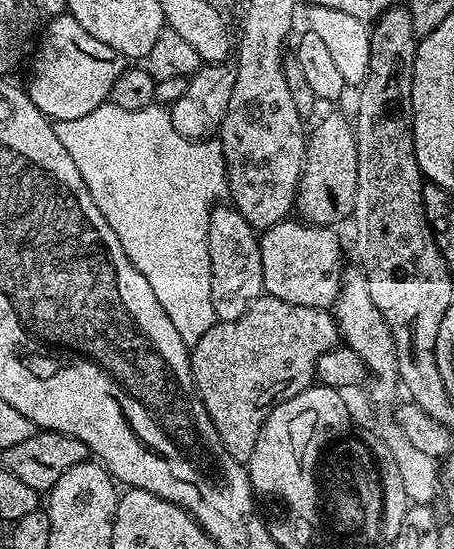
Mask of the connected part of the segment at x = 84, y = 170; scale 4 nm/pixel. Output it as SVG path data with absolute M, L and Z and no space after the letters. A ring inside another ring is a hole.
M108 101L93 109L93 113L85 113L85 117L58 121L54 128L57 141L61 141L65 153L73 157L81 181L85 181L97 209L101 209L101 217L105 217L109 229L117 233L121 249L125 249L141 277L149 281L161 309L165 309L169 321L173 321L173 329L181 335L181 341L194 345L217 322L211 296L207 230L211 211L222 200L219 198L228 194L223 144L215 137L196 140L181 137L181 133L173 129L170 110L163 105L130 111Z

